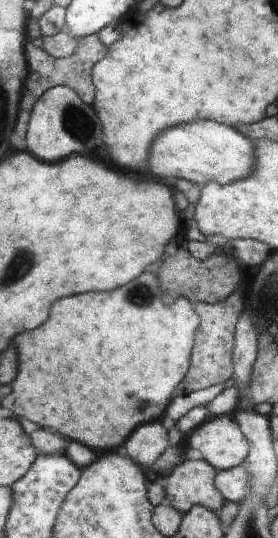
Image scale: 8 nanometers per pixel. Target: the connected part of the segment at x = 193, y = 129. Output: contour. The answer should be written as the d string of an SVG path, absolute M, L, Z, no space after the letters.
M214 121L186 123L186 127L174 127L174 131L166 131L166 135L158 139L158 147L154 147L154 163L150 163L150 171L158 177L172 175L172 181L184 179L201 187L207 183L228 185L244 179L250 175L252 167L254 145L234 129Z

